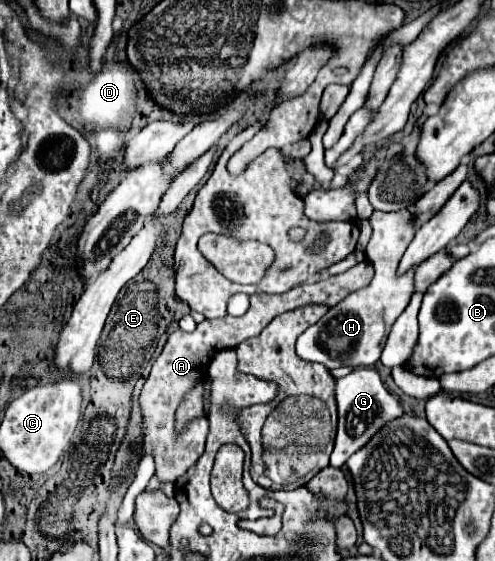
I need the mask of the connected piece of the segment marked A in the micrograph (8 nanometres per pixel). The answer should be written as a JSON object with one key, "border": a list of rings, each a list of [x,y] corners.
{"border":[[[368,260],[352,266],[350,270],[330,276],[326,280],[314,282],[314,284],[302,284],[296,286],[284,294],[252,294],[250,296],[250,308],[244,316],[224,316],[224,318],[214,318],[214,320],[204,320],[196,326],[194,332],[184,332],[176,330],[170,334],[162,354],[152,366],[152,372],[142,388],[140,394],[140,412],[142,412],[142,440],[136,446],[136,460],[142,460],[144,456],[152,454],[156,462],[156,476],[160,482],[176,482],[204,452],[206,444],[206,434],[208,434],[208,420],[204,416],[192,418],[184,426],[182,432],[176,432],[176,410],[184,396],[200,382],[206,378],[206,370],[210,360],[214,358],[216,352],[226,350],[226,348],[236,348],[240,342],[258,336],[270,322],[282,312],[294,310],[298,306],[310,304],[310,302],[320,302],[328,306],[336,306],[342,302],[348,294],[368,286],[372,280],[372,264]]]}

